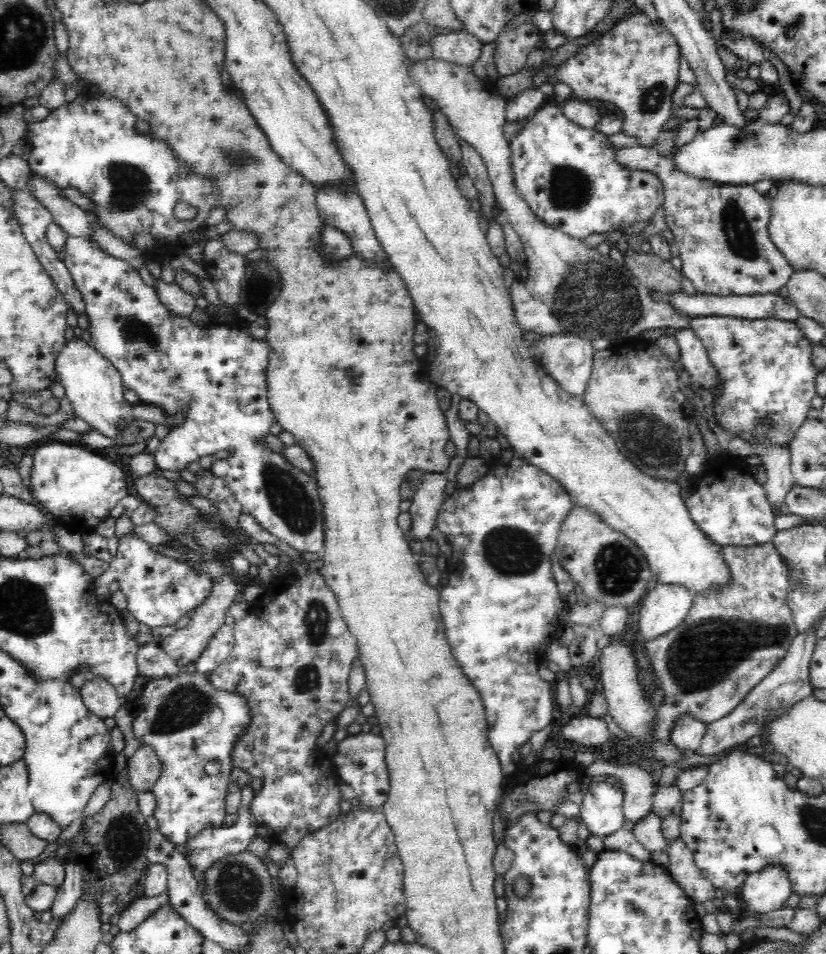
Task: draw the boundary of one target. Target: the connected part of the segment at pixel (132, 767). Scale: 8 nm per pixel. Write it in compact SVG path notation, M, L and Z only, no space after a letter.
M140 745L129 759L126 772L136 791L152 792L161 776L161 763L156 751L149 745Z

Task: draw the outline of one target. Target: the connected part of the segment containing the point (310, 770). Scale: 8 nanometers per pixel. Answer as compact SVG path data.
M317 569L310 571L296 578L292 588L276 590L266 605L260 606L258 600L254 609L254 604L249 604L248 614L235 619L232 625L234 646L228 658L209 675L214 688L241 694L249 706L251 722L234 746L232 765L260 783L261 790L252 800L252 815L259 826L272 828L276 838L286 845L290 860L292 850L306 834L336 822L341 816L343 799L338 778L334 780L333 766L320 770L316 749L324 726L348 704L350 665L359 653L357 638L343 619L335 594Z

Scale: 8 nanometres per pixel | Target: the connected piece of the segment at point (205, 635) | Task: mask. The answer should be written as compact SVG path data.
M230 574L225 575L219 581L213 582L213 587L208 598L197 606L191 620L183 629L176 629L174 634L163 638L158 644L162 650L171 656L179 668L190 667L195 660L202 654L202 650L208 646L210 638L214 636L214 632L224 624L224 612L229 610L230 604L239 599L241 592L240 586L236 583L236 579Z

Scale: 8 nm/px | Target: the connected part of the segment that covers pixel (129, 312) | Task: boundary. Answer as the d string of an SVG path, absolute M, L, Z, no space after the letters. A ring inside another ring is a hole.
M69 236L65 256L63 262L86 303L94 349L118 369L123 388L134 390L140 397L141 405L162 408L166 417L173 419L178 414L185 414L180 424L172 424L172 428L168 426L168 433L153 452L156 467L182 472L200 458L232 450L228 458L213 460L210 470L230 487L242 513L250 514L266 532L296 551L322 555L326 537L323 535L323 504L319 500L317 480L294 466L283 453L272 451L262 443L275 423L268 401L265 373L270 352L268 343L255 339L251 332L244 329L231 330L226 325L218 325L218 328L202 330L192 326L186 317L170 314L160 303L155 290L144 284L139 272L130 263L107 255L86 238Z

